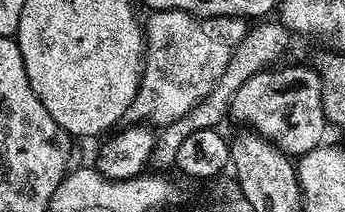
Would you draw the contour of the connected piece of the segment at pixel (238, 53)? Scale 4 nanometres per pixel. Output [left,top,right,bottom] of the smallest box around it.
[150,22,292,171]

